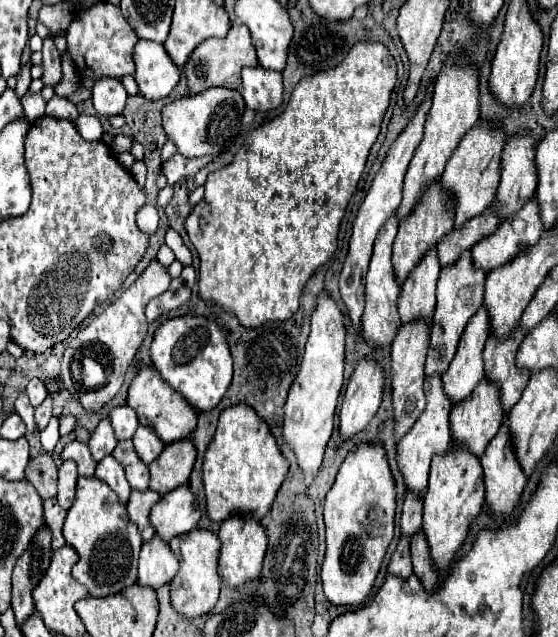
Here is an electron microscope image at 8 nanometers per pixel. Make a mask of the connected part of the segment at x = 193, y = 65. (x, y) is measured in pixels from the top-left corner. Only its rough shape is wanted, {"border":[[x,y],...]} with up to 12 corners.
{"border":[[247,26],[209,38],[185,64],[189,92],[237,90],[257,66]]}

